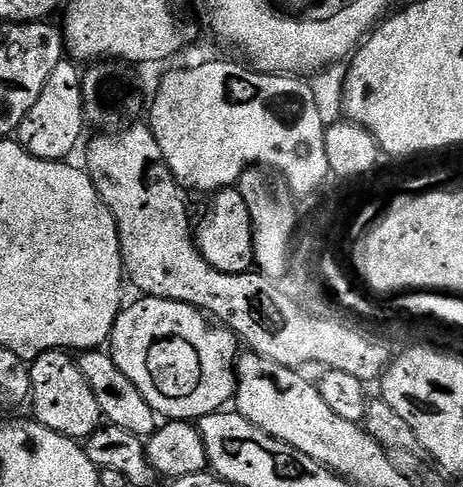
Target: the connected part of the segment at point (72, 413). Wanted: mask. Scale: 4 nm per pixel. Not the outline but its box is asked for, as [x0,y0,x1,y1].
[28,349,102,441]

